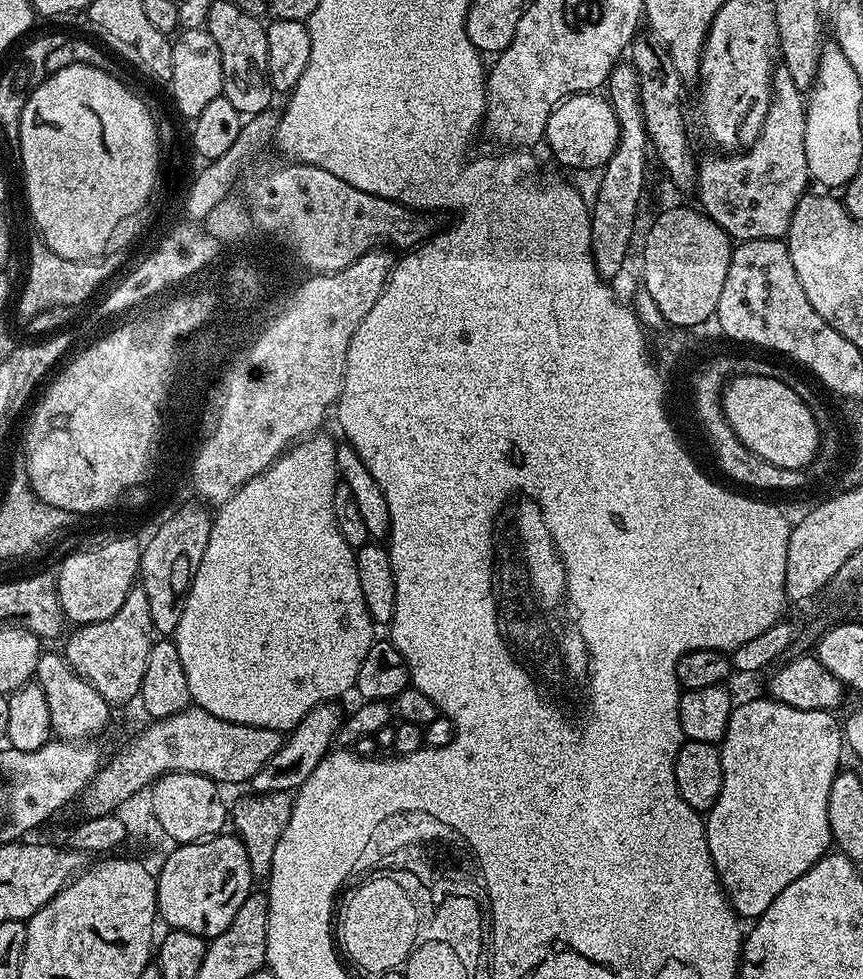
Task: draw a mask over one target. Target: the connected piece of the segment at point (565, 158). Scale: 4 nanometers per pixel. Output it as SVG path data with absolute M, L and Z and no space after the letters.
M593 91L578 93L562 100L550 114L544 140L558 163L568 168L600 170L620 147L621 135L620 123L612 105L603 95Z

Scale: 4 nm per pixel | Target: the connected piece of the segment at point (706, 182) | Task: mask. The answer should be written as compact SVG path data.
M777 67L772 74L772 101L762 126L762 134L743 154L716 154L713 160L699 165L700 182L698 185L699 207L705 216L710 217L722 230L727 232L733 241L741 240L779 240L787 237L790 218L798 202L806 195L807 184L810 184L806 166L806 98L801 88L794 86L790 70Z

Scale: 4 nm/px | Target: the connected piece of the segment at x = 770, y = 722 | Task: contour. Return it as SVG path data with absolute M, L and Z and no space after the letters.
M771 698L763 699L748 700L745 704L737 703L733 707L730 714L730 722L726 726L726 734L718 745L720 757L722 758L722 794L718 794L718 802L714 802L714 806L708 809L704 825L708 835L708 845L710 846L712 861L716 867L716 872L720 875L720 884L728 896L728 901L732 903L732 908L736 915L741 918L747 918L747 916L759 918L766 910L766 906L770 906L770 902L774 902L774 898L778 898L778 894L782 894L782 890L786 890L786 886L790 886L790 882L794 882L794 878L802 878L802 874L806 874L811 868L815 868L817 862L822 857L828 855L833 847L832 831L828 821L830 786L834 782L836 773L841 771L842 768L840 755L846 752L841 721L839 719L836 721L832 717L835 715L831 711L794 710L794 706L786 706L782 702Z

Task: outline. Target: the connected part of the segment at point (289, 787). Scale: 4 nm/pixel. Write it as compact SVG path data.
M329 702L310 710L310 714L306 714L306 718L302 718L302 722L298 722L298 726L287 733L278 754L274 754L274 758L270 758L270 762L266 762L266 766L262 766L258 774L254 774L250 782L251 791L258 796L269 796L275 792L292 794L299 790L306 778L310 778L310 774L314 774L314 770L329 755L328 747L336 744L340 723L345 718L345 713L340 712L340 706L339 703Z

